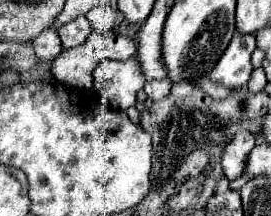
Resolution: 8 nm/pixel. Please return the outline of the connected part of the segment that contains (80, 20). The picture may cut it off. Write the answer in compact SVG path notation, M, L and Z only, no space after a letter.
M77 17L75 21L65 23L65 27L61 27L57 33L61 37L63 49L71 49L85 43L91 31L93 31L93 25L87 21L87 17Z

